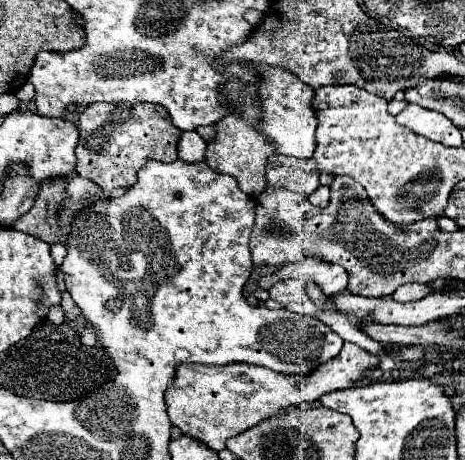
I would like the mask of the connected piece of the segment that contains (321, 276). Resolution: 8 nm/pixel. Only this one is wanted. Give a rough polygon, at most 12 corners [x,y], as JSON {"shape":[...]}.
{"shape":[[306,258],[262,277],[269,290],[288,278],[316,282],[326,296],[346,292],[342,266]]}

